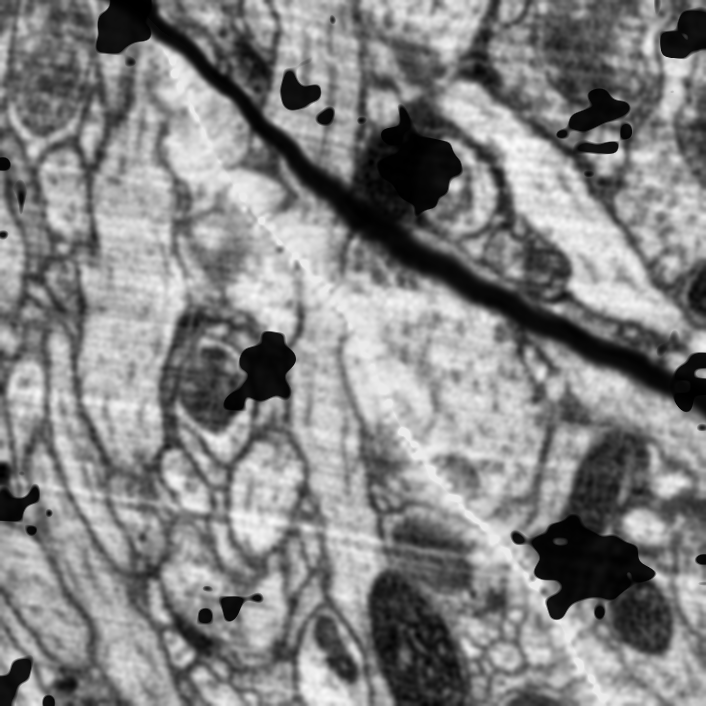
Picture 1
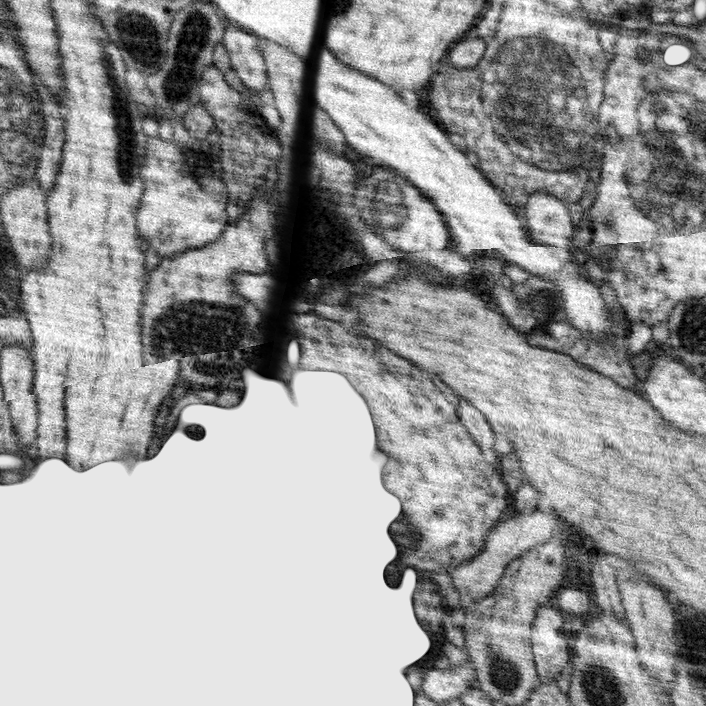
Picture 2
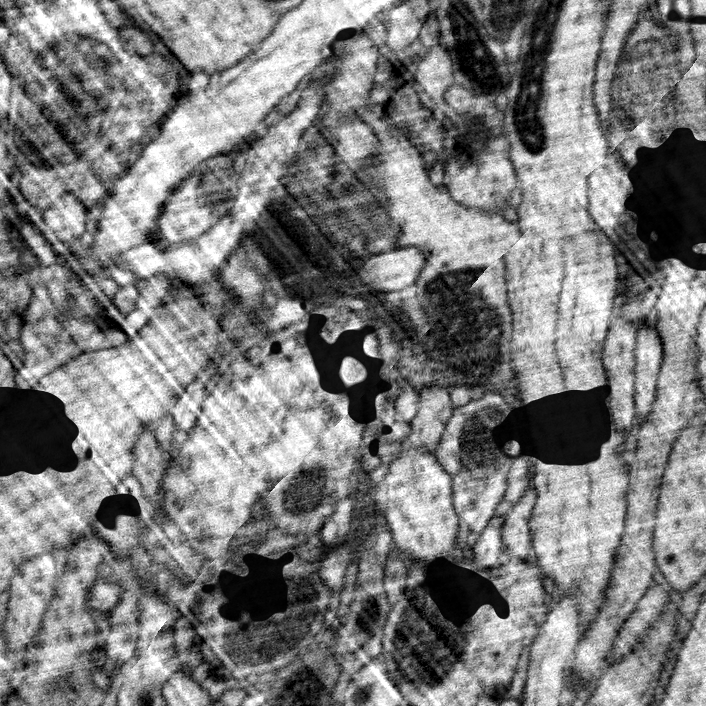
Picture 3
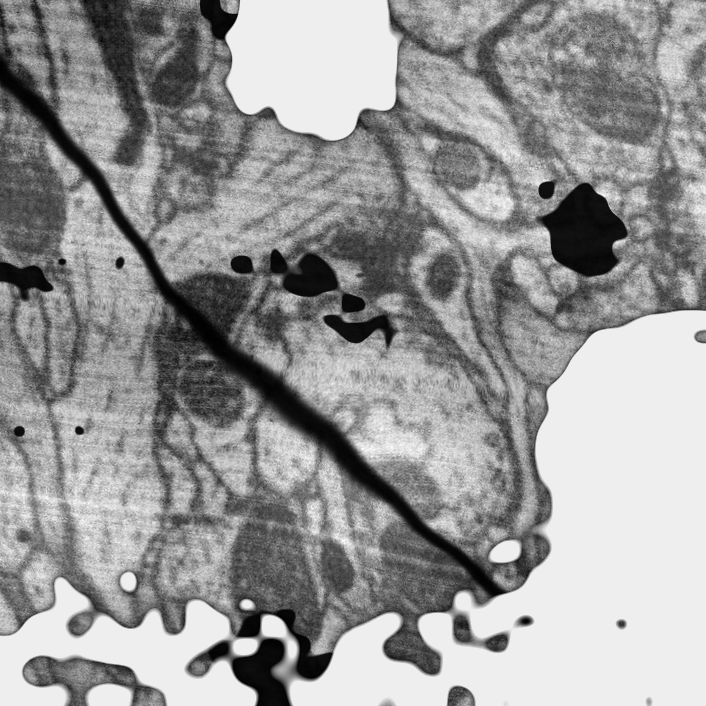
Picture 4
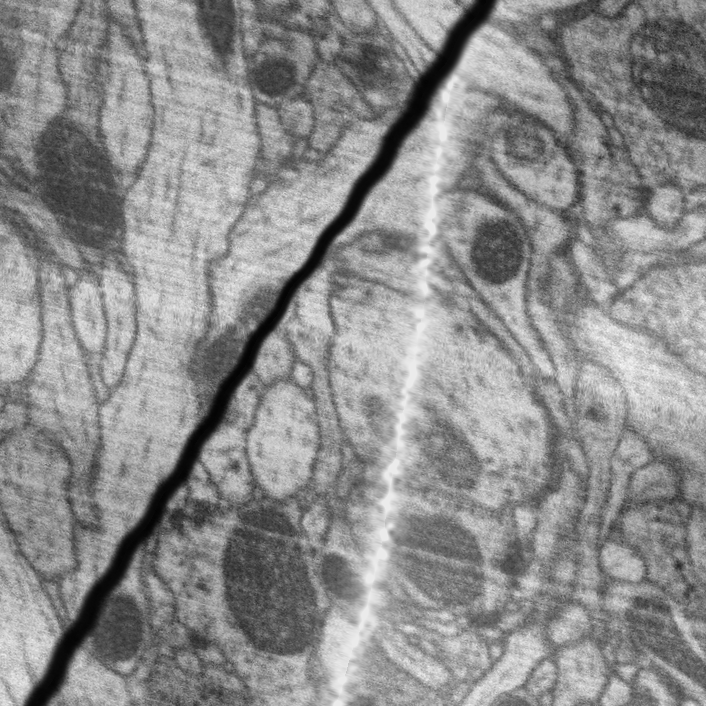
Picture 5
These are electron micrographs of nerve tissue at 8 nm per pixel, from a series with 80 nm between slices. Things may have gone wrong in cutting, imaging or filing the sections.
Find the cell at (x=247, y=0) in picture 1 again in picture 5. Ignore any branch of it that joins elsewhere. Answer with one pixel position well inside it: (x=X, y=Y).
(x=348, y=4)

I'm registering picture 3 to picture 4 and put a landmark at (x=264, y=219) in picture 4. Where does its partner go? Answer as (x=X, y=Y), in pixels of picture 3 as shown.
(x=408, y=220)

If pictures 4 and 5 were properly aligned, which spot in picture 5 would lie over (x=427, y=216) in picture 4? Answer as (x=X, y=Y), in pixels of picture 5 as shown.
(x=482, y=193)

